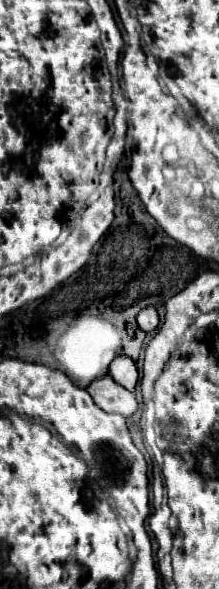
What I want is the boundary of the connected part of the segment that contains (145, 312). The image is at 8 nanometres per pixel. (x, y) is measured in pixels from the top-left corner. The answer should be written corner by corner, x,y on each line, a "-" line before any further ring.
149,306
149,308
143,308
141,312
139,312
139,316
137,316
137,324
139,324
139,328
143,330
143,332
153,332
157,326
159,326
159,316
157,316
157,310
153,308
153,306

